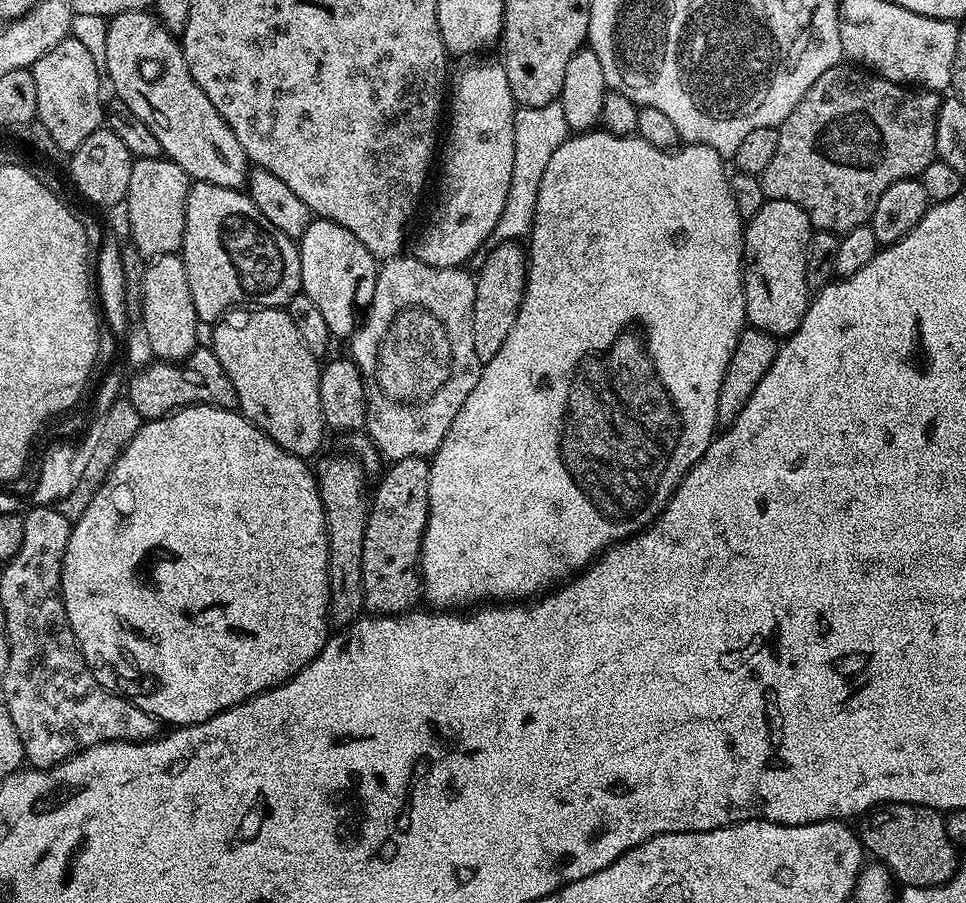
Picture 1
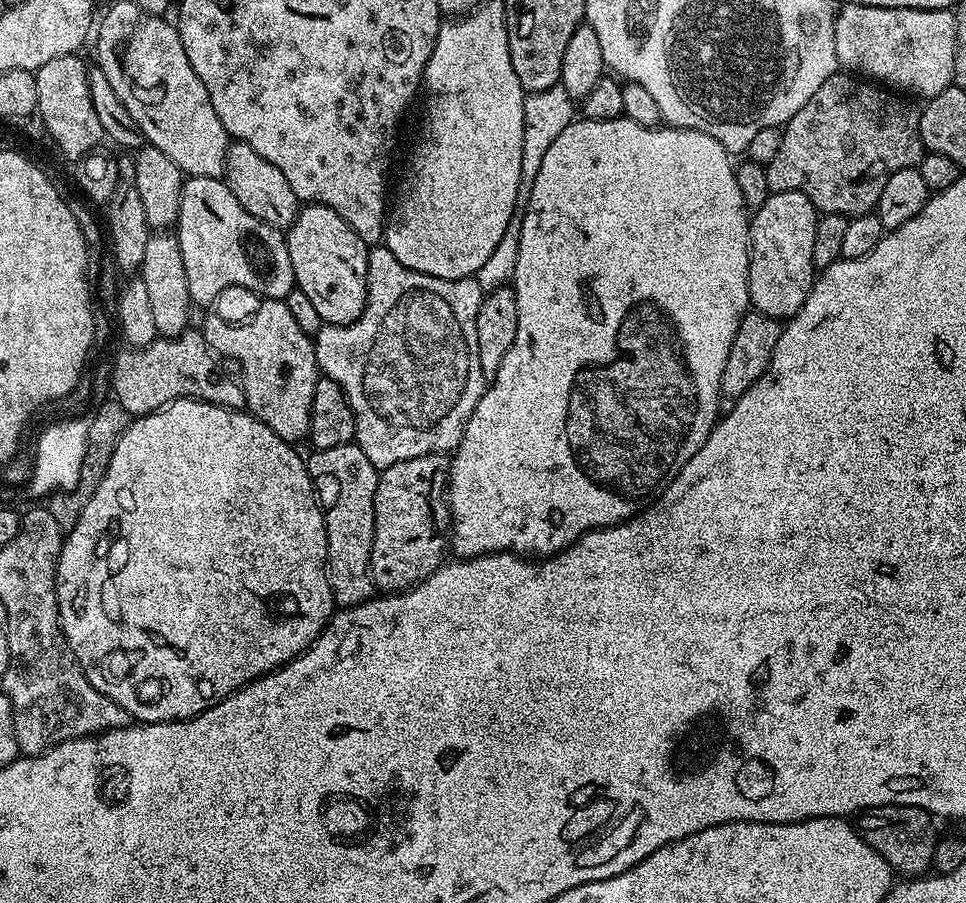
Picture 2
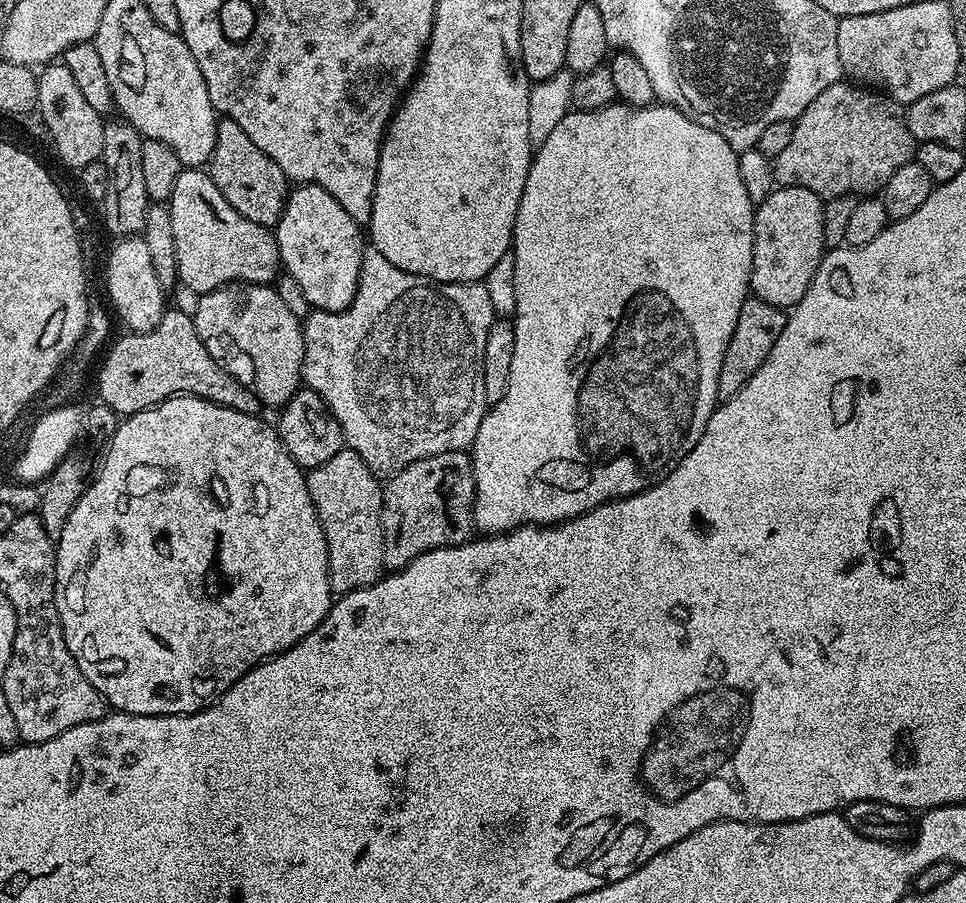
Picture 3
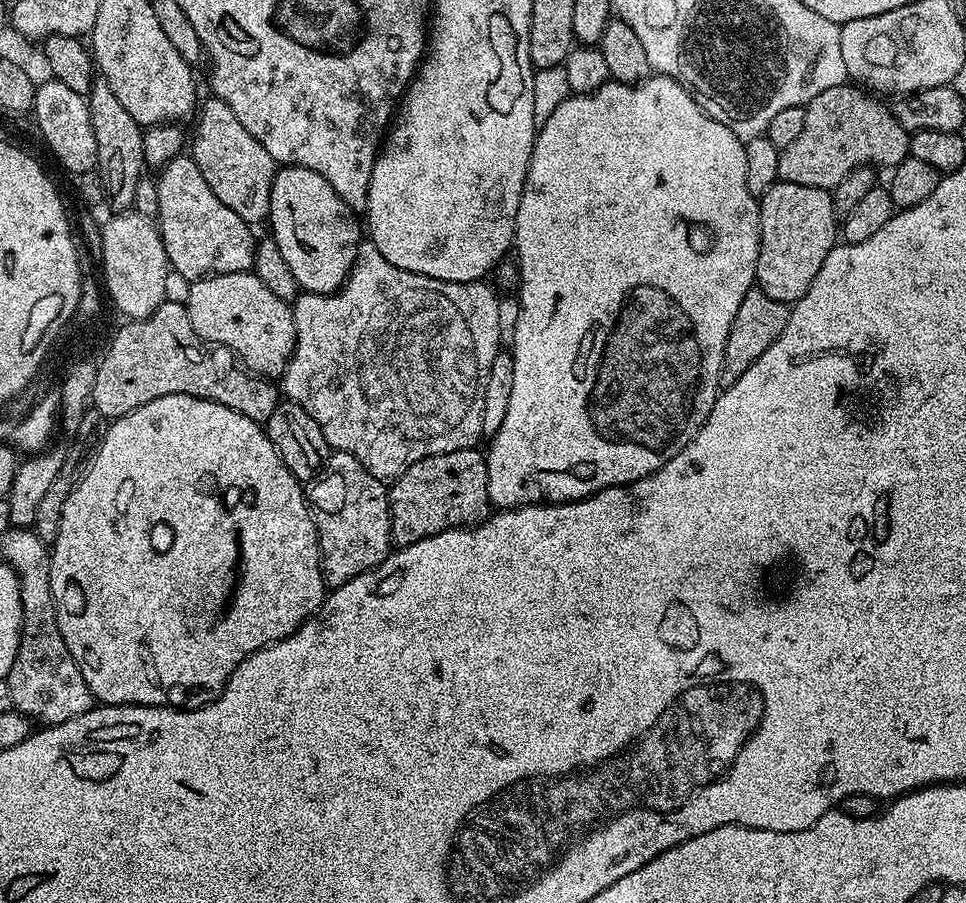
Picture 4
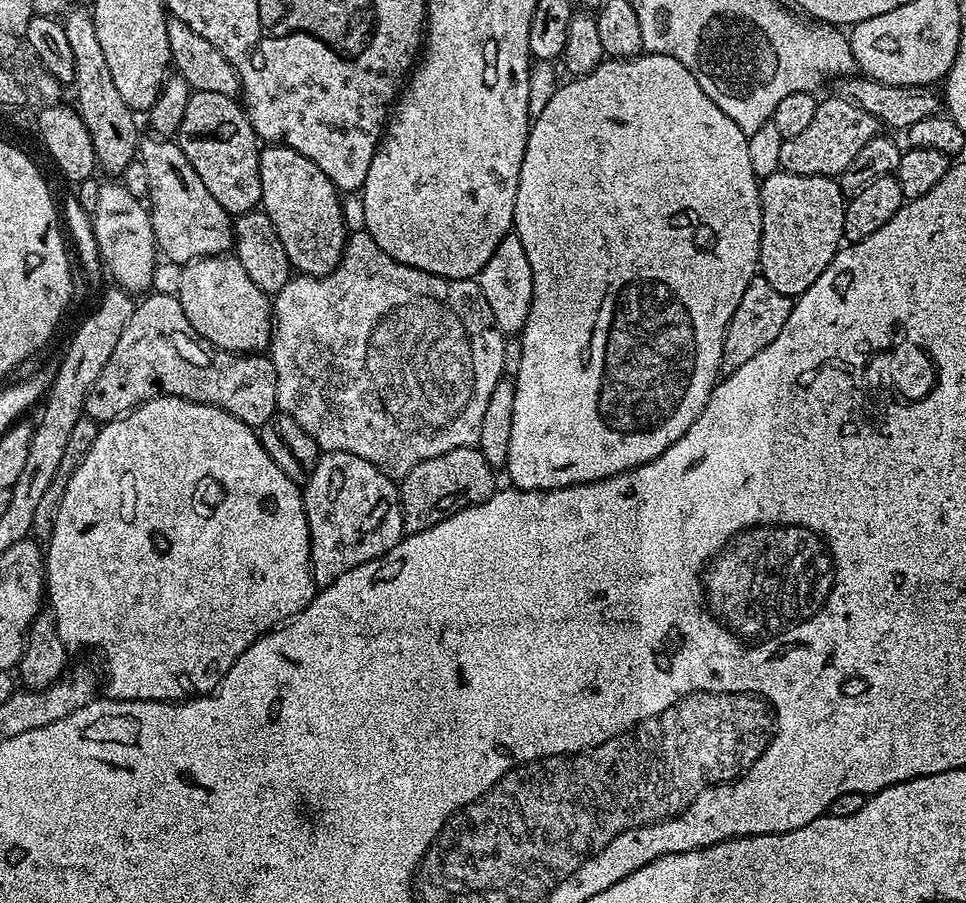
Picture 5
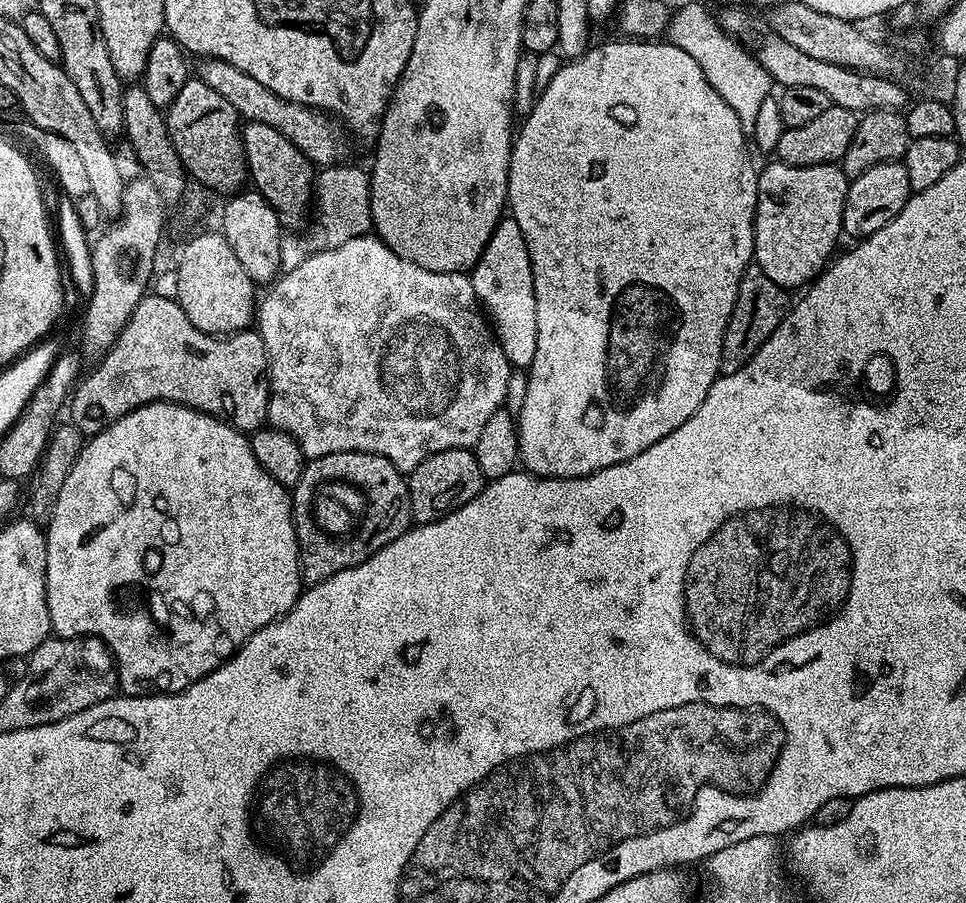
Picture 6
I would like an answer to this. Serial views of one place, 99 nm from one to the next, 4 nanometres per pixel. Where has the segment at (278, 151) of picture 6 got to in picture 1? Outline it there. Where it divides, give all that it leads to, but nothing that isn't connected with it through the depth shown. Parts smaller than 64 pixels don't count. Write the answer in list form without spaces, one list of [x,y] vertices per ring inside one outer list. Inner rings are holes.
[[[319,218],[298,237],[300,250],[300,287],[303,295],[318,306],[333,337],[351,337],[360,327],[374,298],[378,261],[375,256],[338,222]]]

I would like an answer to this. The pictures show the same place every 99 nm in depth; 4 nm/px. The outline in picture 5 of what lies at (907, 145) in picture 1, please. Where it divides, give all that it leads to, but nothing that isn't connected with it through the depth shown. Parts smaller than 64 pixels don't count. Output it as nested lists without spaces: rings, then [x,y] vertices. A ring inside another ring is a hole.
[[[832,94],[829,100],[821,99],[814,110],[814,119],[810,126],[798,134],[798,138],[783,141],[781,146],[780,167],[790,174],[807,176],[839,177],[846,170],[854,156],[881,131],[882,125],[866,110],[856,104],[843,100],[838,94]]]

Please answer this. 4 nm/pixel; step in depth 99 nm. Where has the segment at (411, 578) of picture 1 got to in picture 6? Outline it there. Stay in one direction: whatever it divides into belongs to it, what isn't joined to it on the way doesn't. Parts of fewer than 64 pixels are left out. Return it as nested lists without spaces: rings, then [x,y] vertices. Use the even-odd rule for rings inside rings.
[[[466,448],[442,450],[426,458],[410,473],[407,482],[408,501],[416,524],[429,524],[446,518],[446,514],[466,506],[466,502],[477,496],[486,483],[482,470],[478,470],[475,451]]]

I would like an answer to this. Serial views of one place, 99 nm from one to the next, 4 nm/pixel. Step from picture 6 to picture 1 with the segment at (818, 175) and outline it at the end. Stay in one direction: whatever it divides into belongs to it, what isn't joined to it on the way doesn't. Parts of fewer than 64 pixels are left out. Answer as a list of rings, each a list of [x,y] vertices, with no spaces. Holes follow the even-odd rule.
[[[765,199],[758,214],[747,221],[744,229],[744,315],[751,327],[777,338],[787,338],[798,330],[810,303],[806,260],[813,233],[813,226],[802,206],[794,206],[794,202],[785,200]]]

